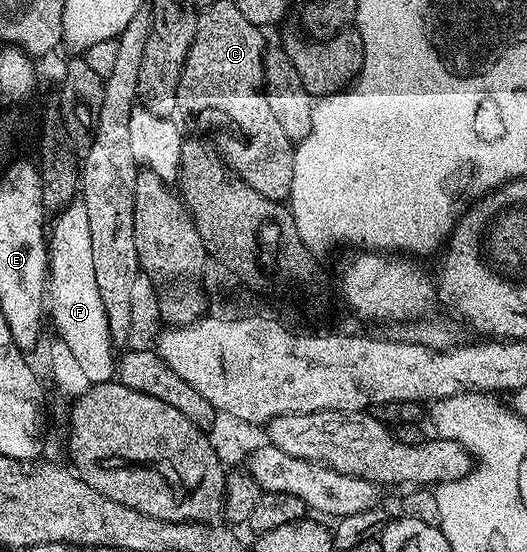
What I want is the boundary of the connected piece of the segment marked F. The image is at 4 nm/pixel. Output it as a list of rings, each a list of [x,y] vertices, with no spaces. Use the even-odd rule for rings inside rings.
[[[72,202],[55,216],[53,228],[47,232],[49,249],[49,271],[47,273],[47,312],[53,315],[56,335],[67,342],[67,350],[75,357],[77,365],[83,370],[87,382],[108,384],[115,376],[115,345],[109,333],[107,314],[103,310],[103,298],[99,298],[99,286],[95,283],[95,269],[91,258],[91,226],[87,226],[87,210],[80,202]]]

